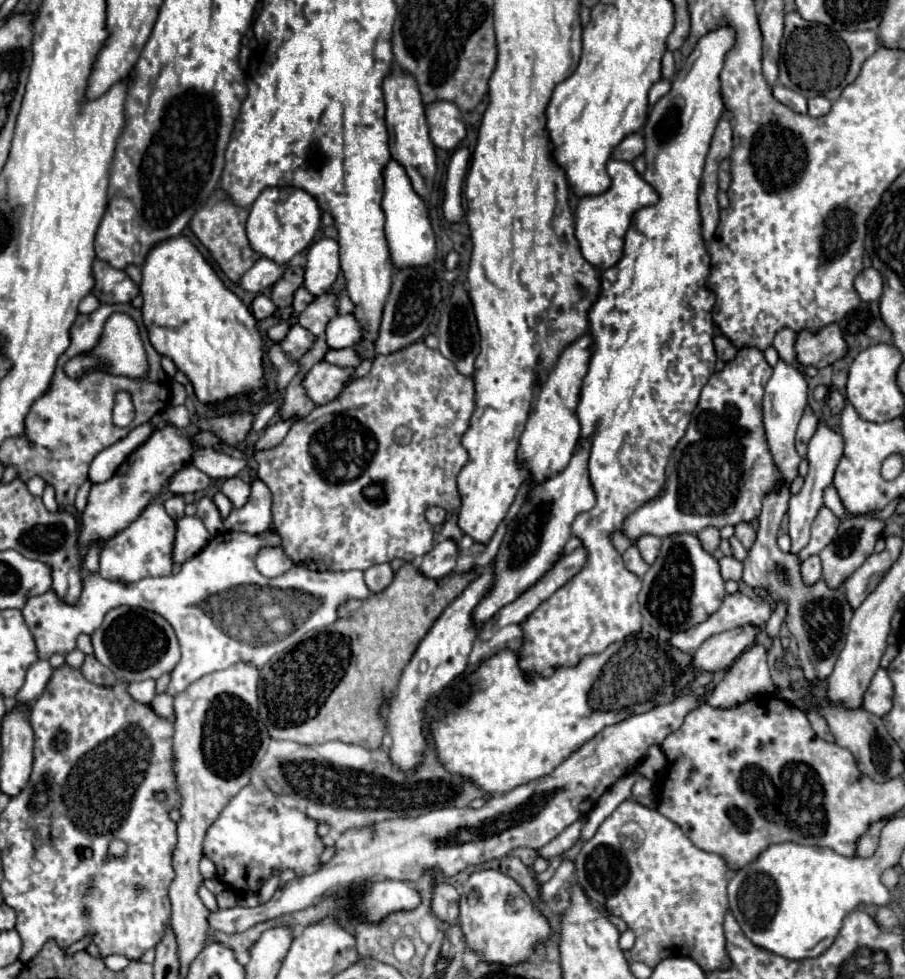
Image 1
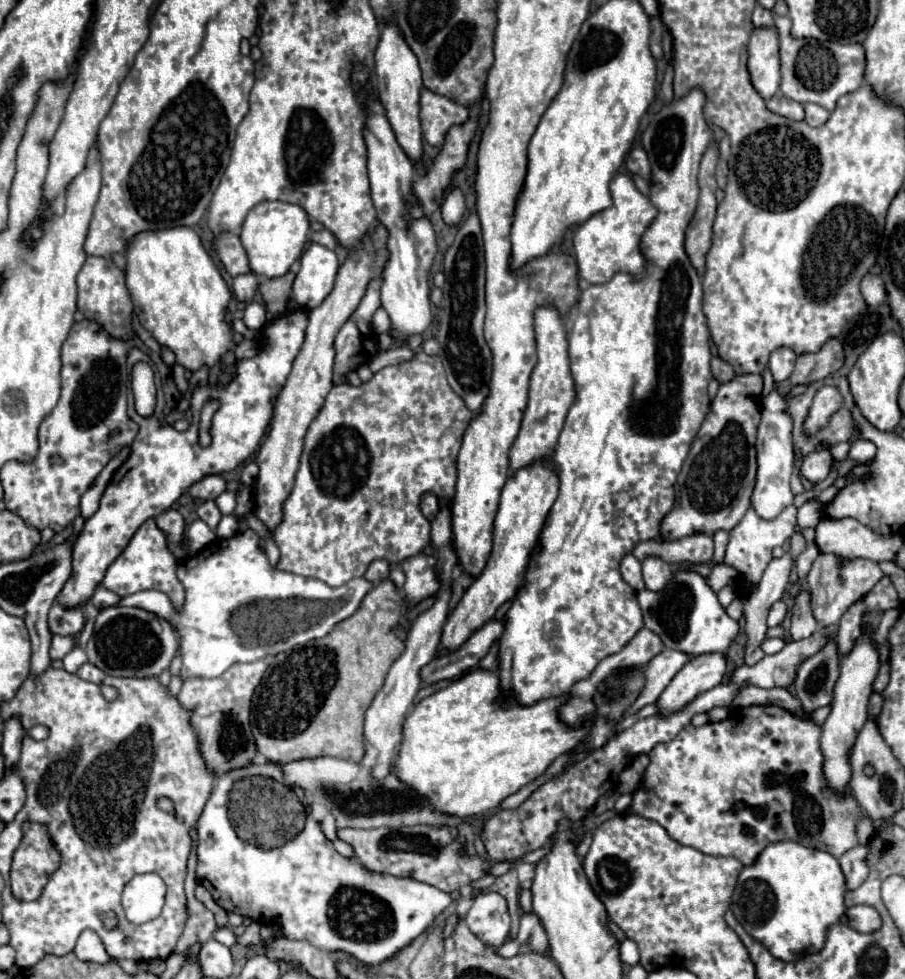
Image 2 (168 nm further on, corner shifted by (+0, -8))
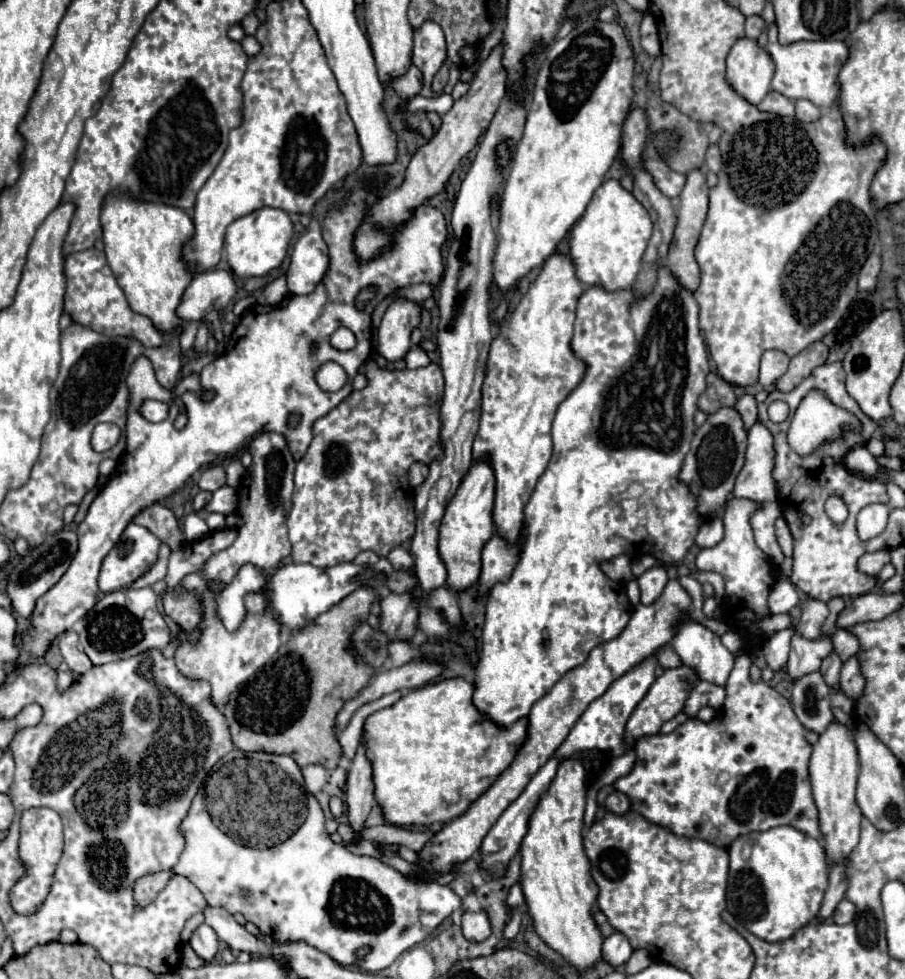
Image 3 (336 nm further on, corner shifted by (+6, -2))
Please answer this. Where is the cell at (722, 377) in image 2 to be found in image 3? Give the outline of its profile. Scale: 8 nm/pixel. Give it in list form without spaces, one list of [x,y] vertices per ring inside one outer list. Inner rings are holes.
[[[711,372],[707,376],[707,388],[697,400],[697,408],[703,410],[707,416],[717,412],[723,406],[735,406],[735,392],[729,382],[725,382],[719,374]]]

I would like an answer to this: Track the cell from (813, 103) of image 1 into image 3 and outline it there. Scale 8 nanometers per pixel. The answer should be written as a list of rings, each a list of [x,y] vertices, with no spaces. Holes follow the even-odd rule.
[[[795,100],[795,118],[801,122],[813,122],[821,116],[821,110],[809,100]]]

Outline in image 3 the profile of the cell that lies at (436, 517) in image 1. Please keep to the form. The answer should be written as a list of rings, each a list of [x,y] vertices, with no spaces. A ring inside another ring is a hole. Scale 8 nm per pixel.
[[[415,462],[409,468],[409,484],[411,484],[411,488],[417,488],[421,482],[425,482],[427,474],[429,474],[429,468],[425,464],[421,464],[421,462]]]

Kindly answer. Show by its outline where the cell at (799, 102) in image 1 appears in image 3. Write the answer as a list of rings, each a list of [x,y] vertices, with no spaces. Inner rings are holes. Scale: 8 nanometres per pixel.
[[[769,92],[757,108],[763,110],[763,112],[779,114],[779,116],[793,116],[793,114],[795,114],[795,104],[793,104],[793,100],[785,98],[783,94],[777,94],[777,92]]]

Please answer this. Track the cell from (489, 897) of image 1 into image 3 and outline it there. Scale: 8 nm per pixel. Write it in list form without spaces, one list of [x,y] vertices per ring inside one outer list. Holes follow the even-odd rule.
[[[483,910],[481,912],[465,912],[461,930],[467,940],[475,940],[475,942],[483,942],[491,936],[491,924]]]

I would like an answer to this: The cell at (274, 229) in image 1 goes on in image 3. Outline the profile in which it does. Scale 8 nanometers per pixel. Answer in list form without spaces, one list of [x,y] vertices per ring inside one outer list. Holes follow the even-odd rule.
[[[261,208],[253,214],[247,214],[239,220],[235,220],[225,234],[225,252],[227,262],[239,278],[251,278],[251,276],[265,276],[271,270],[279,268],[283,258],[287,256],[287,248],[293,236],[293,224],[287,212],[277,208]]]

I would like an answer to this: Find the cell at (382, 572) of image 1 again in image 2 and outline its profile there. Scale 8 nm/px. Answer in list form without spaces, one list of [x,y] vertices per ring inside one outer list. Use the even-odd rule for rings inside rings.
[[[375,560],[369,568],[367,568],[367,572],[365,572],[365,578],[369,580],[369,582],[373,582],[373,584],[379,584],[381,580],[385,580],[389,576],[389,564],[385,562],[385,560]]]

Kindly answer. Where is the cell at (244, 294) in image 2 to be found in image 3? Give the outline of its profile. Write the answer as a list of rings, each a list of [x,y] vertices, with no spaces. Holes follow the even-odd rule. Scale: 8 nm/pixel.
[[[207,270],[205,274],[197,274],[197,278],[193,278],[185,288],[177,306],[177,316],[185,322],[201,320],[211,308],[225,308],[235,294],[237,286],[229,272]]]

